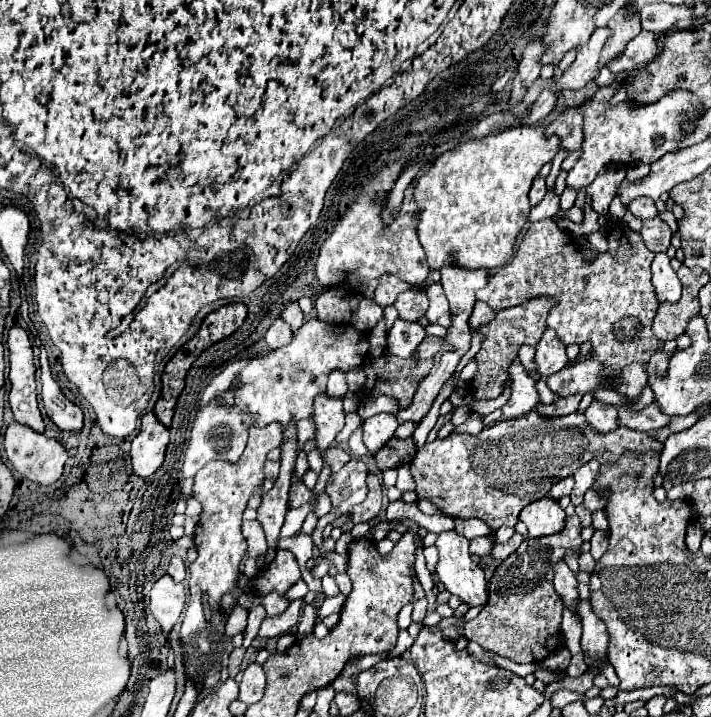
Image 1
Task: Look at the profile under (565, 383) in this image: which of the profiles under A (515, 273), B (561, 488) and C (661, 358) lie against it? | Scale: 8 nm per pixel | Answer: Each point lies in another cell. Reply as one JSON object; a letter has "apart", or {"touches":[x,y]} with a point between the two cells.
{"A":{"touches":[599,362]},"B":"apart","C":"apart"}

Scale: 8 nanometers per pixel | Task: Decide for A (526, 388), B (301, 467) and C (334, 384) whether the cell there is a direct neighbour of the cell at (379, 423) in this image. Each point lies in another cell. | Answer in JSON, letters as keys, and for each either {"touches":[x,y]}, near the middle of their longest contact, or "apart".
{"A":"apart","B":"apart","C":"apart"}

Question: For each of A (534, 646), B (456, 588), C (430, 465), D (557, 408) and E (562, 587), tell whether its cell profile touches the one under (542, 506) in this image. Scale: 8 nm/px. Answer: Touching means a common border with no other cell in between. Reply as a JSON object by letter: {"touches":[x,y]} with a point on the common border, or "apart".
{"A":{"touches":[550,534]},"B":"apart","C":{"touches":[529,503]},"D":"apart","E":"apart"}

